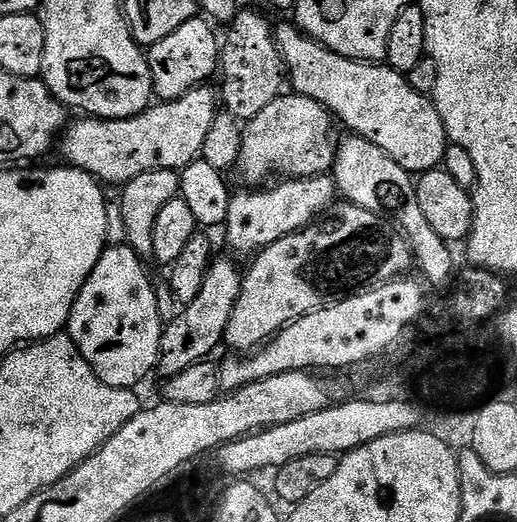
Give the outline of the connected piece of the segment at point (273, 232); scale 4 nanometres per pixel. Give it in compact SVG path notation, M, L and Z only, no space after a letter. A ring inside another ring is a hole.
M329 175L282 178L278 182L275 188L266 186L261 190L246 190L250 192L235 191L231 195L224 231L227 242L236 251L257 254L272 242L307 228L335 203L336 185Z

